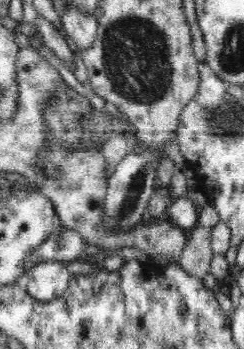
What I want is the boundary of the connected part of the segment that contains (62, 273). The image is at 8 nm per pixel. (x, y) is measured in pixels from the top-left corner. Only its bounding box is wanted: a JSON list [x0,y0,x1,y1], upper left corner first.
[21,261,72,303]

